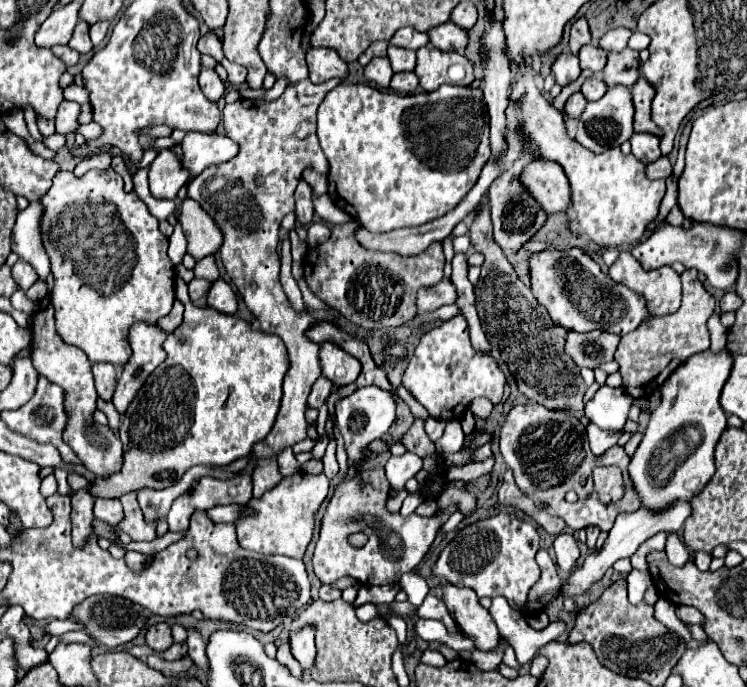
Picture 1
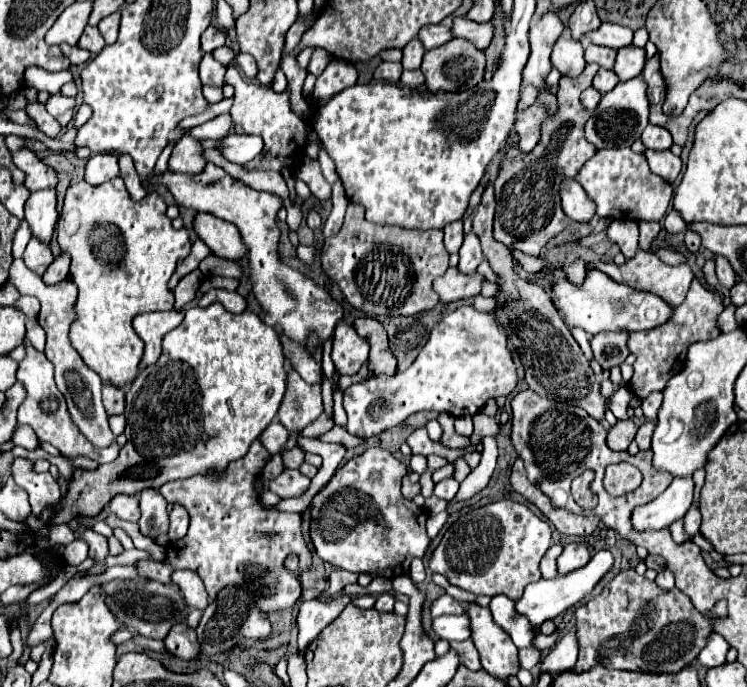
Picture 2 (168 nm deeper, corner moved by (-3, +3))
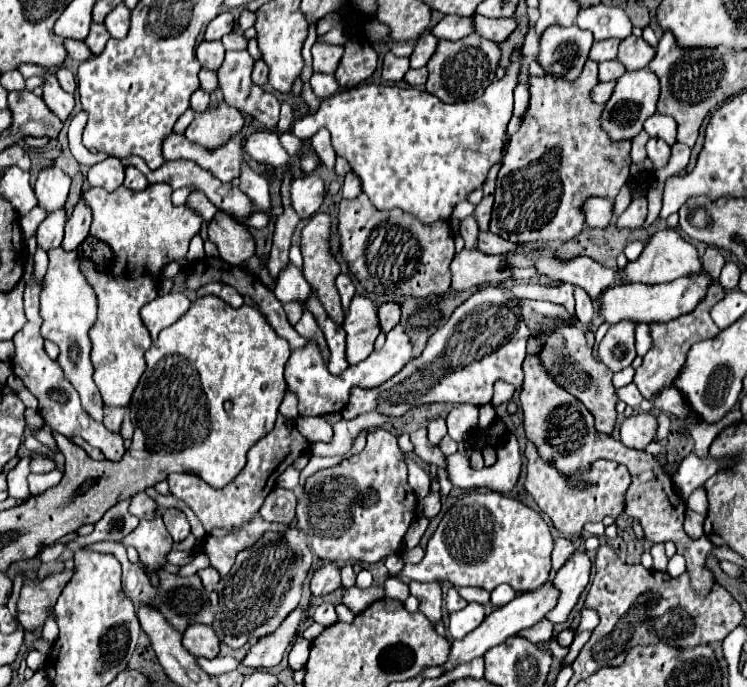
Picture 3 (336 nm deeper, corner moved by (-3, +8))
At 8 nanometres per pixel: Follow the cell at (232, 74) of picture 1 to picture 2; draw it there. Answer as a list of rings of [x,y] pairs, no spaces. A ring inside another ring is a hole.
[[[239,53],[237,57],[235,57],[235,61],[237,61],[237,65],[239,65],[239,69],[249,77],[249,79],[253,79],[255,75],[257,75],[257,65],[255,65],[255,59],[251,57],[251,55],[245,55],[245,53]]]

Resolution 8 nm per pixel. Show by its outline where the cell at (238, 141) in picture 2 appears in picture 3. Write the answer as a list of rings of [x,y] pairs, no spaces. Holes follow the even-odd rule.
[[[263,130],[247,136],[245,140],[245,152],[265,164],[271,164],[275,168],[287,168],[289,166],[289,154],[281,146],[279,132],[275,130]]]

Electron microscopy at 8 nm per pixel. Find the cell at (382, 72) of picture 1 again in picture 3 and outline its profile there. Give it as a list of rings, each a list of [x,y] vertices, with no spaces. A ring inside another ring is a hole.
[[[391,52],[385,54],[385,60],[383,60],[385,82],[401,82],[407,70],[409,70],[409,58],[399,58],[399,56],[393,56]]]

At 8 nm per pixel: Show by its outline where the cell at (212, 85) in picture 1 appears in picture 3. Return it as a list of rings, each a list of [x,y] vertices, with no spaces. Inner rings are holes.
[[[201,42],[197,48],[197,58],[201,66],[209,70],[219,70],[219,64],[223,64],[225,48],[221,42]]]

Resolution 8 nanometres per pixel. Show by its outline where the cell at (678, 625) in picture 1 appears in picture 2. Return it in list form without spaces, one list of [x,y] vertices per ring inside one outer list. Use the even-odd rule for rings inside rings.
[[[713,633],[713,635],[709,635],[709,639],[705,643],[705,651],[707,651],[707,667],[723,665],[725,663],[725,655],[729,651],[729,643],[721,635]]]

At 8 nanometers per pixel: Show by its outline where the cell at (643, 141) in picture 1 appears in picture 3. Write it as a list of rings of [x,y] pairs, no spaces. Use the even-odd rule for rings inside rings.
[[[653,114],[653,116],[645,122],[645,132],[647,132],[649,136],[663,138],[669,146],[673,146],[673,144],[675,144],[675,134],[677,134],[677,122],[671,120],[671,116]]]

